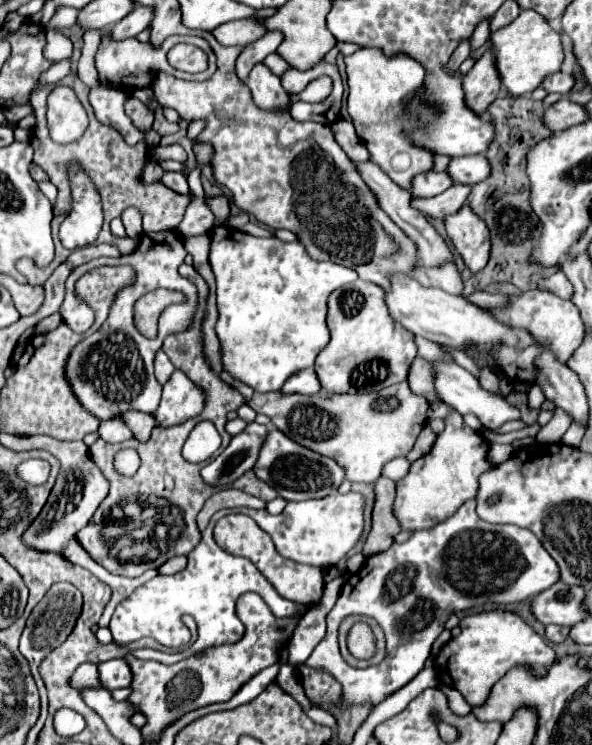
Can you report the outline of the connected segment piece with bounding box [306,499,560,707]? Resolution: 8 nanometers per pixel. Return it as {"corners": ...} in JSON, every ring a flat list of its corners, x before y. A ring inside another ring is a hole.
{"corners":[[470,499,448,521,442,521,440,525,434,525,432,529,426,531,416,531,408,541,394,543,390,549,368,557,364,567,344,583,334,609,326,617,328,623,326,637,316,645,316,649,306,661,308,667,326,669,340,681,342,685,340,705,344,707,378,705,388,695,396,693,406,683,410,683,424,669,424,661,430,657,432,643,446,629,446,621,456,609,464,611,470,607,480,607,488,601,520,603,538,595,540,591,548,589,558,581,560,577,558,565,542,547,536,535,516,525,486,523,476,515,474,507,476,501],[348,615,372,617,386,633,386,657,378,665,372,665,368,669,356,669,342,659,338,647,338,627]]}

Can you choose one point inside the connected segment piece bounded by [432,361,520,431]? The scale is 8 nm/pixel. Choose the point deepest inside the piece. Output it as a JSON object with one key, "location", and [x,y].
{"location":[455,385]}

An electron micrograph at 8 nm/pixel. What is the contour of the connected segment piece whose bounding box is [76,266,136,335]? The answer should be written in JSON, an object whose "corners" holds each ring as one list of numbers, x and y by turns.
{"corners":[[101,266,89,271,76,283,76,294,84,300,95,313,95,321,89,335,100,329,108,319,114,297,120,289,136,281,134,269,128,266]]}

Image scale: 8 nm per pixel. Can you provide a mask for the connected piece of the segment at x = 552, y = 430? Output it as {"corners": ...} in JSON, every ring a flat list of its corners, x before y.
{"corners":[[562,409,554,411,554,417,550,419,548,425,544,425,538,433,538,443,554,443,560,441,562,435,566,433,566,429,572,425,572,417,568,417,568,413,564,413]]}

